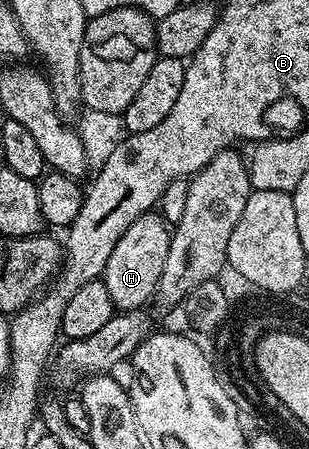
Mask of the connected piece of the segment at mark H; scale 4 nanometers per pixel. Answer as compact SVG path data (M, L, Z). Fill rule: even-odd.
M151 212L140 216L128 227L128 232L120 236L116 248L112 248L112 256L108 256L106 271L100 281L108 288L108 296L112 296L115 311L141 310L158 292L160 272L164 272L164 260L168 257L171 227L161 213Z

